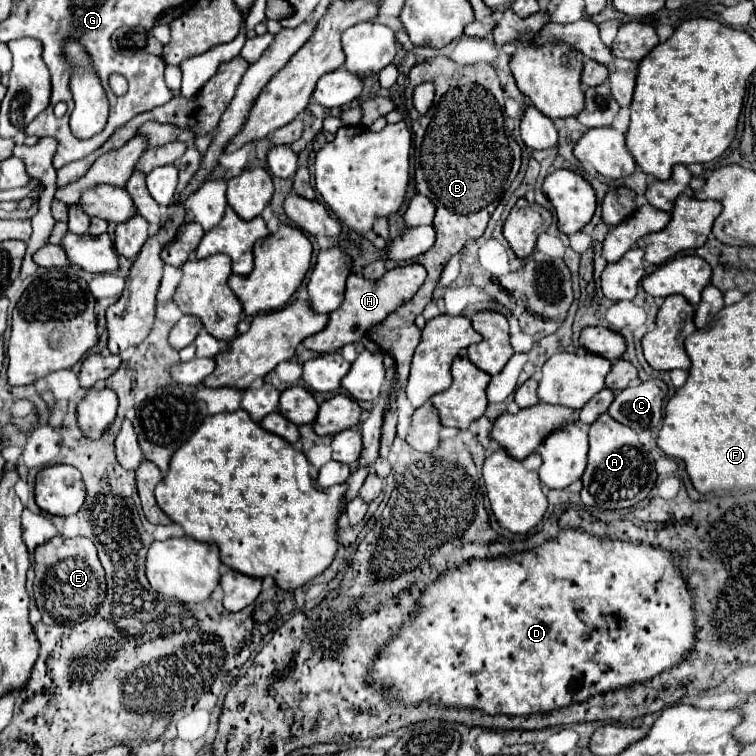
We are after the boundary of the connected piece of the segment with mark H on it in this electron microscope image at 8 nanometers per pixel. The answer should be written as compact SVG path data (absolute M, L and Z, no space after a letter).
M422 265L396 267L396 269L388 271L380 281L368 281L362 275L350 275L348 283L346 283L346 295L344 295L342 305L330 313L330 323L326 325L326 329L322 329L322 333L310 335L304 341L304 347L310 351L316 351L316 353L332 353L332 351L342 349L348 343L360 341L366 335L366 331L370 329L370 325L380 323L398 305L402 305L402 301L408 301L420 289L424 279L426 279L426 269Z

